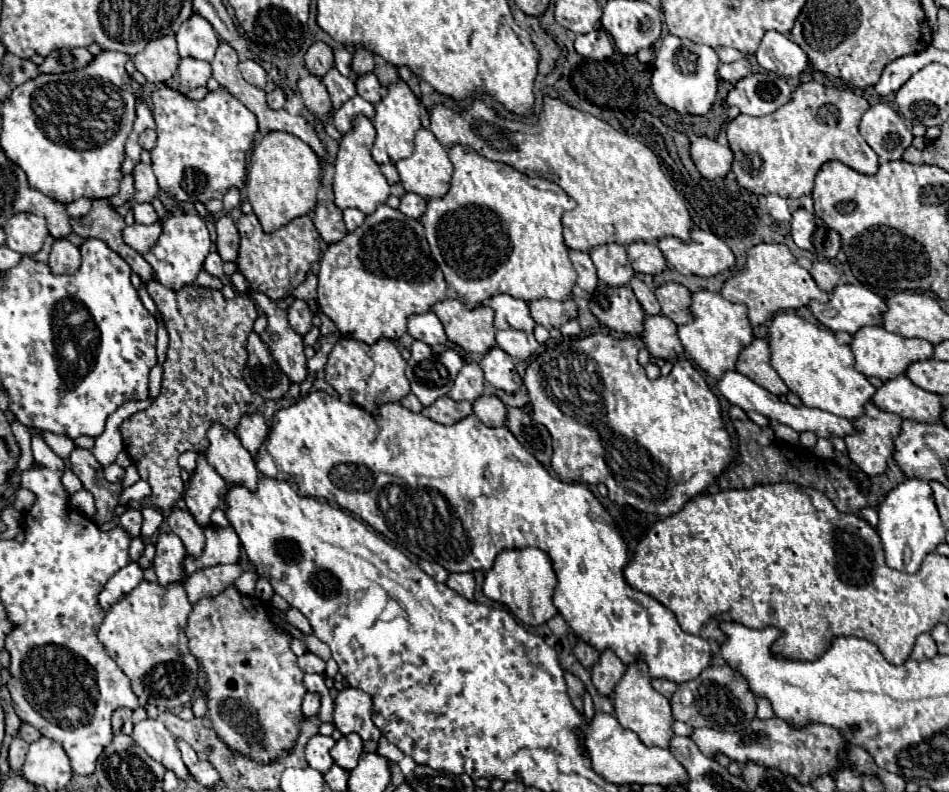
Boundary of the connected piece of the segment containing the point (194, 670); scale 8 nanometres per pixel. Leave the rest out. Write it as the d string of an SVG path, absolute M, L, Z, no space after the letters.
M146 579L108 609L98 629L98 641L126 673L132 691L142 705L152 703L166 711L190 703L198 677L198 663L190 655L188 639L184 635L190 611L192 603L188 601L182 583L162 587Z

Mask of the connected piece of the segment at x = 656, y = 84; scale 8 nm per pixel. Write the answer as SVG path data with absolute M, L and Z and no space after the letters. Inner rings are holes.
M666 35L658 47L656 63L652 65L650 87L666 107L672 107L678 113L706 115L716 97L718 63L720 63L718 53L712 47L698 45L674 35Z

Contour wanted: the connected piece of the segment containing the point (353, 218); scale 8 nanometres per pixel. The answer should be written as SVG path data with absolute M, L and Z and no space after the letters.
M344 209L344 223L348 231L354 231L364 221L364 213L358 209Z

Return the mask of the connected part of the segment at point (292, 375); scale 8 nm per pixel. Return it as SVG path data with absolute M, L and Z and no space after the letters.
M242 273L232 275L232 285L238 293L248 293L268 317L268 327L264 329L260 337L270 347L274 359L278 361L282 371L288 375L288 379L294 383L304 381L306 379L306 357L304 357L302 335L296 333L288 325L286 311L276 307L276 303L270 301L264 293L250 291L250 283L244 279Z

